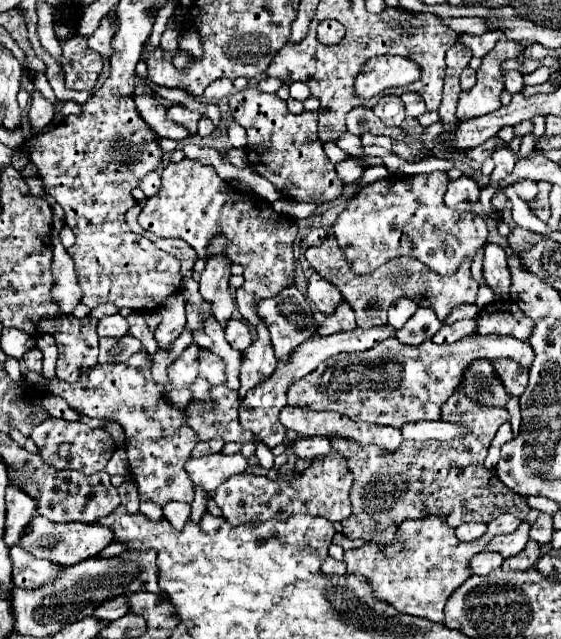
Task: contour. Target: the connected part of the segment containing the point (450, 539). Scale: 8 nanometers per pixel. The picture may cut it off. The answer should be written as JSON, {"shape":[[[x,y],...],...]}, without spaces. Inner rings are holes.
{"shape":[[[435,515],[429,519],[413,519],[401,523],[397,537],[405,541],[405,549],[395,557],[385,557],[377,543],[367,543],[365,547],[345,551],[347,573],[365,575],[373,585],[377,599],[391,603],[397,611],[409,613],[415,617],[423,617],[435,623],[443,623],[443,607],[447,597],[471,577],[469,559],[485,549],[495,535],[509,535],[521,525],[521,521],[513,515],[499,515],[493,519],[485,531],[485,535],[477,541],[459,541],[455,537],[455,529],[437,519]]]}

